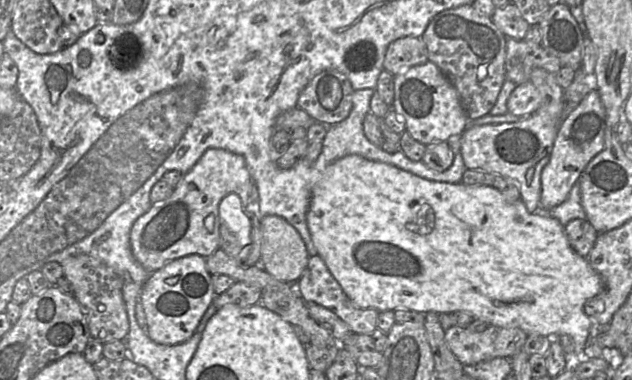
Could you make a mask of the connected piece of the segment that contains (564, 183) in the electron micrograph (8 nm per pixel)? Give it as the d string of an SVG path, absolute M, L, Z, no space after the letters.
M597 89L590 91L563 120L550 160L541 173L540 208L550 210L563 203L588 163L604 148L606 111Z

